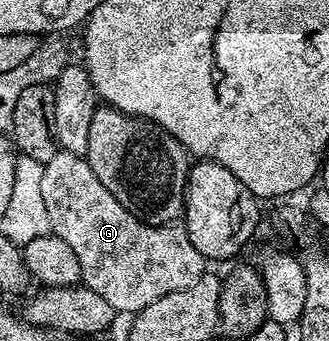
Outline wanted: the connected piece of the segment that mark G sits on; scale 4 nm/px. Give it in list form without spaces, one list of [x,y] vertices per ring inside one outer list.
[[[56,150],[55,156],[43,164],[41,201],[45,201],[45,213],[51,222],[50,234],[66,241],[81,264],[82,286],[105,297],[112,312],[137,313],[145,309],[145,305],[153,305],[157,297],[165,297],[165,293],[189,289],[193,281],[205,274],[205,260],[201,253],[197,253],[197,249],[193,249],[186,226],[158,227],[140,221],[136,215],[129,213],[129,209],[125,209],[125,205],[121,205],[121,201],[117,201],[117,197],[113,197],[113,193],[109,193],[109,189],[105,189],[105,185],[101,185],[101,181],[97,181],[97,173],[93,173],[84,156]]]

